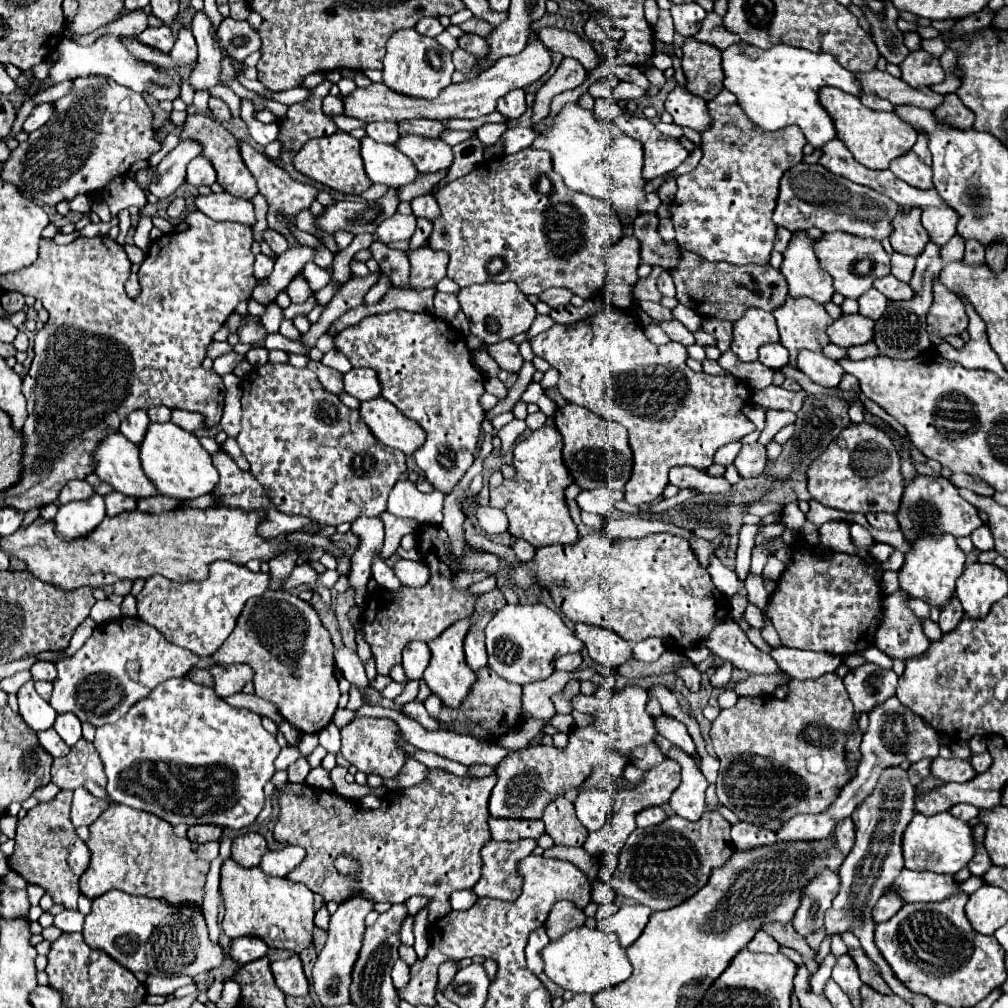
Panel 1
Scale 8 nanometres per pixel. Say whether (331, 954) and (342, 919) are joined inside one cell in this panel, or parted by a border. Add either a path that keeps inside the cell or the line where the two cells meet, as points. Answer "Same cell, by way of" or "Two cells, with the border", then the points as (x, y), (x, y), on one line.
Same cell, by way of (337, 948)

